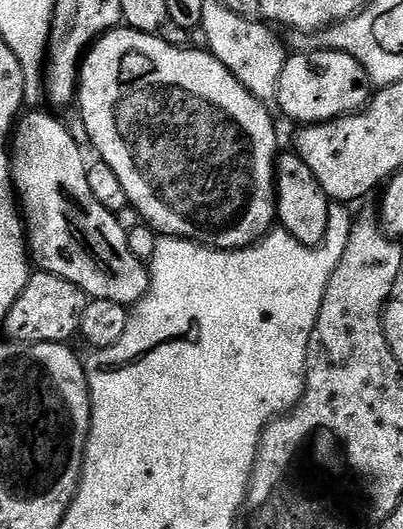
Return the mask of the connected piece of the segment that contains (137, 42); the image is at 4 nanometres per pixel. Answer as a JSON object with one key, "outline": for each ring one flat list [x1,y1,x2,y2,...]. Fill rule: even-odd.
{"outline":[[117,27,105,33,93,43,80,63,78,82,79,120,83,121,92,140,95,156,105,161,113,169,114,175,122,182,129,206,137,209,143,224,156,230,157,234,183,237,185,241,196,241,212,249,245,249,256,241,261,241,272,232,276,219,276,139,272,136,272,117,264,113,265,106,249,94,247,89,235,80,216,58,203,48,180,48,163,42,155,33,139,33,136,29]]}

